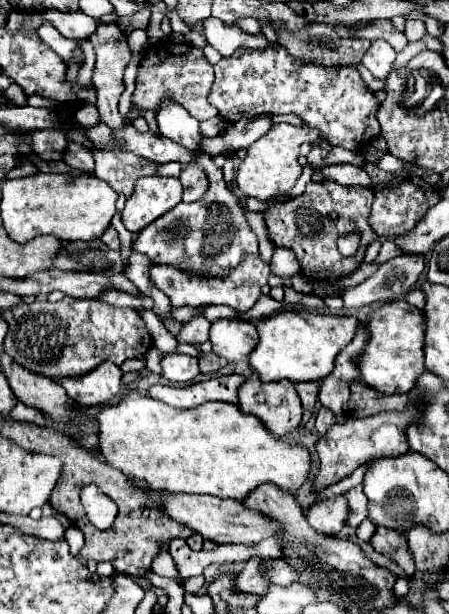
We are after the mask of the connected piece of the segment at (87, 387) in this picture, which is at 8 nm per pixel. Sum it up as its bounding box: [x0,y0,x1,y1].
[56,362,122,406]

